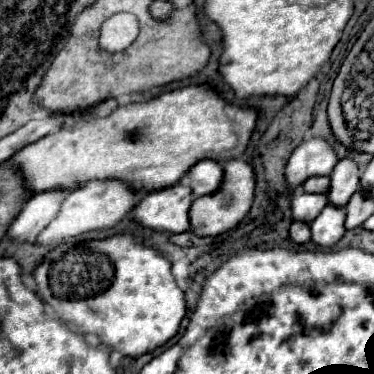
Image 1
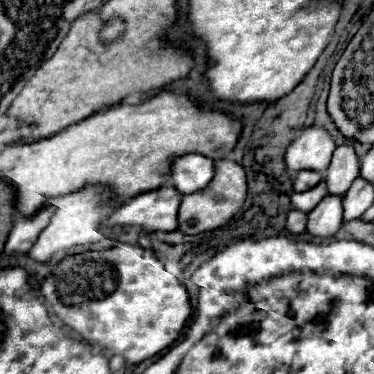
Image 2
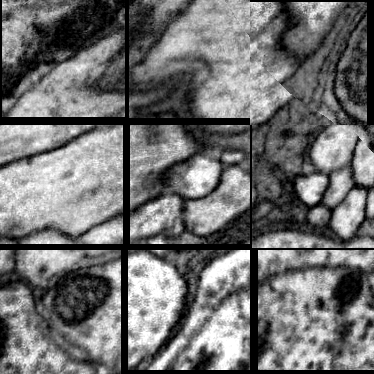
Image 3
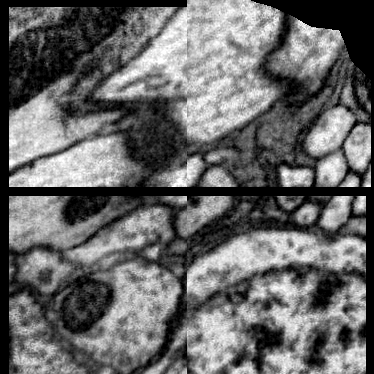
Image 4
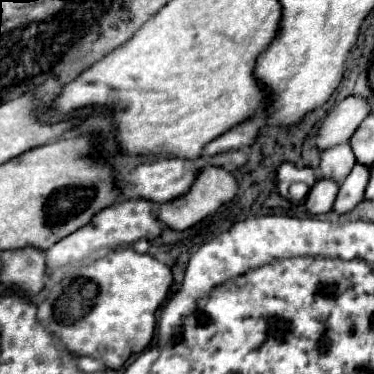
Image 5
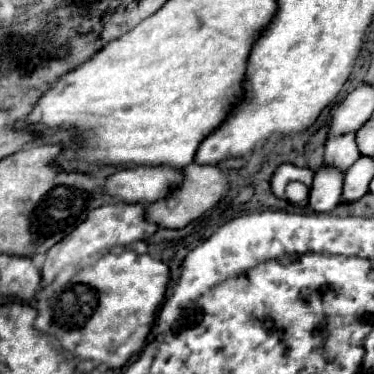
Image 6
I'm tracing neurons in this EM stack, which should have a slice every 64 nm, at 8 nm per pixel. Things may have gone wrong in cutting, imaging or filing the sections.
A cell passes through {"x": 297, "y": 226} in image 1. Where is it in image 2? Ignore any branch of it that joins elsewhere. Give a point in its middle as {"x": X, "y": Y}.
{"x": 297, "y": 221}

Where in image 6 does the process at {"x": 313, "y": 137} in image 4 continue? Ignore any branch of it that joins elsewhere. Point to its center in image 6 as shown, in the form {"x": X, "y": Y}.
{"x": 358, "y": 107}

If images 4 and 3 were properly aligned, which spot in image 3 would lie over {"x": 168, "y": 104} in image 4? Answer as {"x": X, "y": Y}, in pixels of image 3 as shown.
{"x": 170, "y": 97}

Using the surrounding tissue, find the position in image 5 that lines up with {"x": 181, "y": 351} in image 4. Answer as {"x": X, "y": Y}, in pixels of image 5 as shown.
{"x": 172, "y": 343}

